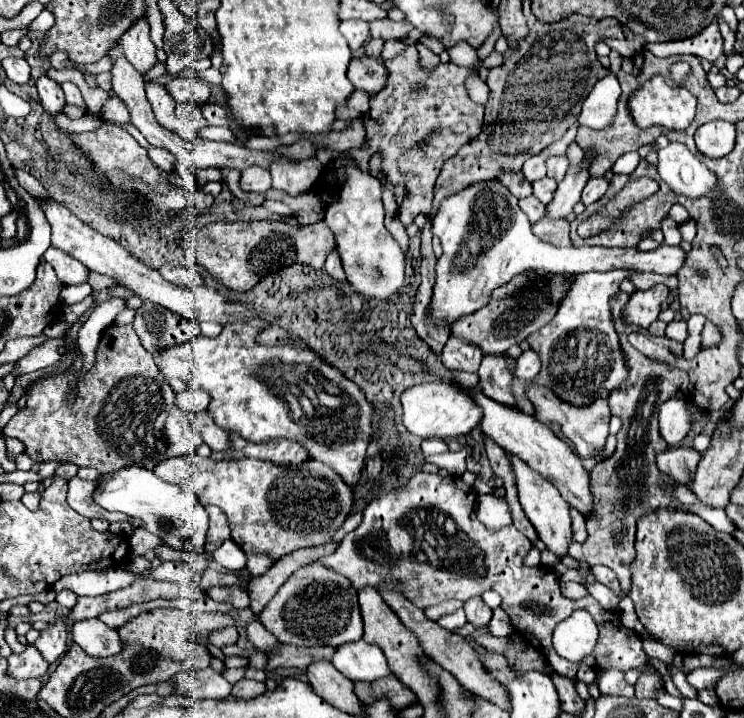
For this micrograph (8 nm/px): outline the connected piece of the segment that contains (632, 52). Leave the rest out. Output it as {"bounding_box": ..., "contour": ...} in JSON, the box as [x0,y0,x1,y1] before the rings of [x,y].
{"bounding_box":[602,36,643,57],"contour":[[[629,36],[626,40],[603,38],[602,41],[605,42],[611,49],[616,50],[620,55],[625,57],[634,57],[643,50],[643,38],[640,36],[637,38]]]}

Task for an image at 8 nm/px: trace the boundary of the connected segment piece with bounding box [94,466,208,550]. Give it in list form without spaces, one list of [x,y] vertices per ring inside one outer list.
[[[134,466],[122,468],[112,474],[102,474],[98,480],[102,484],[94,494],[94,500],[102,508],[140,518],[148,532],[160,536],[174,550],[186,550],[190,548],[190,544],[194,548],[202,548],[205,545],[208,512],[204,510],[200,500],[196,500],[196,494],[186,494],[180,486],[160,480],[152,470]]]

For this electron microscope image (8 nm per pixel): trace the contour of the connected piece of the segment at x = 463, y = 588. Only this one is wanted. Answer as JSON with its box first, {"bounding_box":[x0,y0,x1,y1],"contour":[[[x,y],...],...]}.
{"bounding_box":[320,472,650,678],"contour":[[[416,472],[398,492],[374,498],[364,510],[362,524],[342,538],[334,554],[320,558],[320,562],[344,574],[356,590],[392,582],[422,610],[450,598],[466,602],[468,598],[482,596],[484,590],[494,590],[500,594],[500,606],[510,616],[514,630],[538,648],[558,674],[568,678],[576,678],[580,664],[558,656],[552,646],[552,632],[574,610],[588,610],[600,630],[596,650],[582,664],[594,670],[644,670],[650,664],[640,634],[622,626],[618,612],[604,610],[590,594],[580,600],[564,598],[558,576],[550,568],[528,568],[522,564],[532,542],[514,526],[490,532],[474,514],[476,500],[476,490],[466,486],[460,476]]]}

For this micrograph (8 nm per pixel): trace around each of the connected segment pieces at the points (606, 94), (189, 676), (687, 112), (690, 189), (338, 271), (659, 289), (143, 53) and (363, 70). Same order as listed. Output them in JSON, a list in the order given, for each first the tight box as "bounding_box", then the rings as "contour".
[{"bounding_box":[578,72,620,130],"contour":[[[610,72],[604,76],[584,100],[578,122],[595,130],[605,130],[616,116],[616,100],[620,98],[620,84]]]},{"bounding_box":[172,668,232,700],"contour":[[[212,668],[204,670],[188,670],[172,676],[176,696],[186,696],[190,700],[204,700],[204,698],[226,698],[232,690],[232,684],[224,680],[222,674],[214,672]]]},{"bounding_box":[628,76,696,130],"contour":[[[654,76],[648,82],[644,82],[632,98],[628,98],[628,108],[632,122],[638,124],[638,128],[652,128],[652,126],[664,126],[668,130],[686,130],[696,114],[696,98],[690,90],[680,86],[670,86],[662,76]]]},{"bounding_box":[658,142,716,198],"contour":[[[680,142],[658,150],[658,174],[676,192],[688,198],[706,196],[716,188],[716,176]]]},{"bounding_box":[324,250,346,282],"contour":[[[332,250],[332,252],[328,254],[326,264],[324,264],[324,270],[326,270],[332,278],[336,278],[336,280],[340,280],[340,282],[344,282],[344,280],[346,280],[344,270],[342,270],[342,260],[340,260],[340,256],[338,256],[338,252],[336,252],[336,250]]]},{"bounding_box":[624,284,668,328],"contour":[[[656,284],[650,290],[636,290],[628,306],[624,306],[624,322],[640,328],[648,328],[660,314],[662,302],[668,298],[668,288],[664,284]]]},{"bounding_box":[120,18,156,74],"contour":[[[140,18],[120,40],[120,46],[124,50],[124,56],[132,66],[146,74],[156,64],[156,48],[150,40],[150,26],[146,18]]]},{"bounding_box":[348,56,386,92],"contour":[[[354,56],[348,64],[348,80],[356,86],[356,90],[380,92],[386,86],[386,66],[378,56]]]}]

